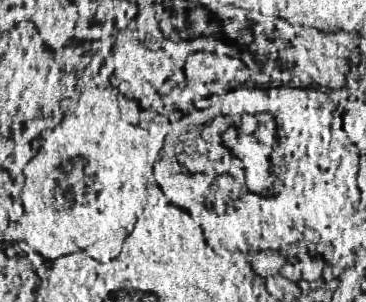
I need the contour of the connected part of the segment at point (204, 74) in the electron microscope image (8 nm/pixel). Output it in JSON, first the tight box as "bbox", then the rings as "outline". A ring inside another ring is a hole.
{"bbox":[185,51,223,81],"outline":[[[193,51],[185,59],[185,75],[191,81],[217,81],[223,75],[219,57],[209,51]]]}

